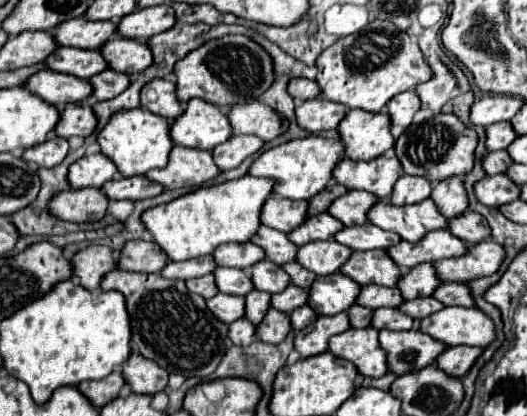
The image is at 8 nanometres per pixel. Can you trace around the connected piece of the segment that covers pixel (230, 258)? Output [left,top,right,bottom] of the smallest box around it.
[213,243,263,269]

